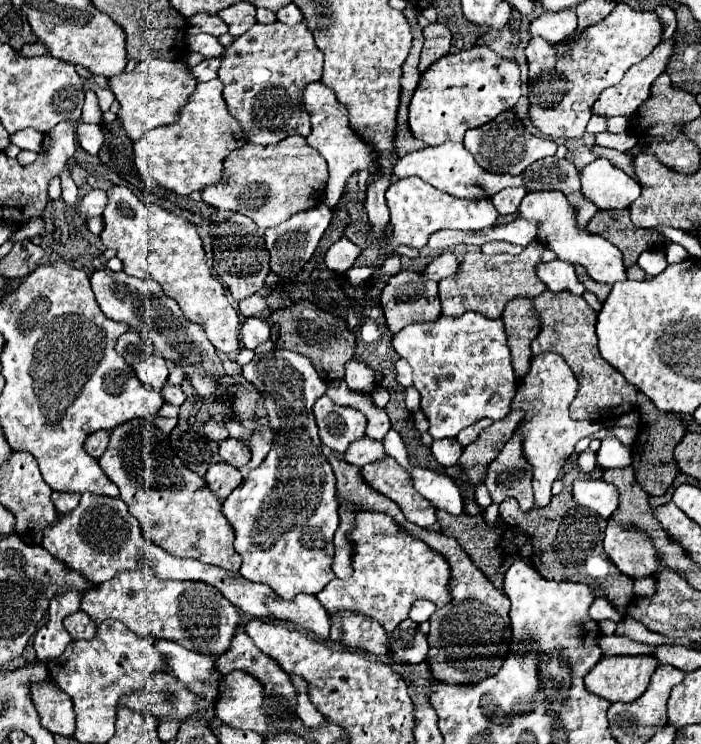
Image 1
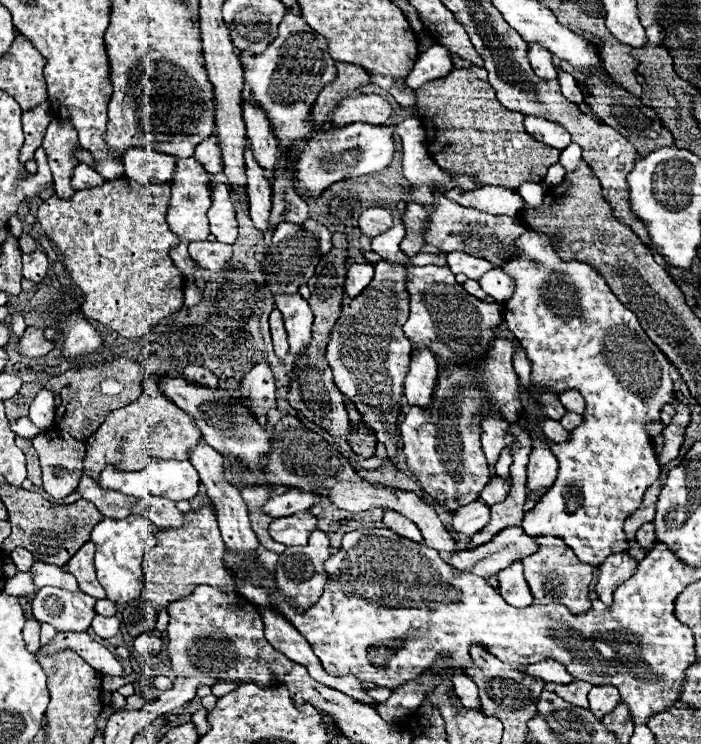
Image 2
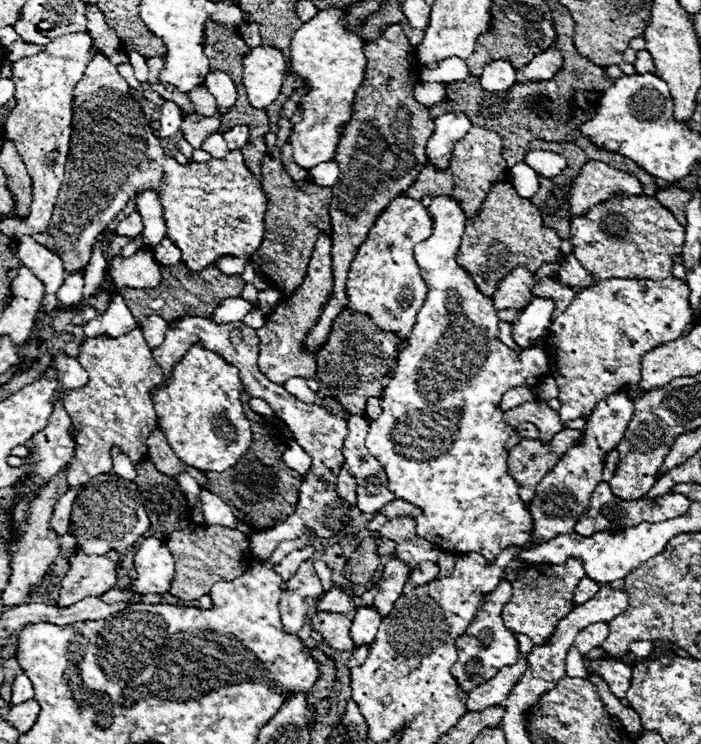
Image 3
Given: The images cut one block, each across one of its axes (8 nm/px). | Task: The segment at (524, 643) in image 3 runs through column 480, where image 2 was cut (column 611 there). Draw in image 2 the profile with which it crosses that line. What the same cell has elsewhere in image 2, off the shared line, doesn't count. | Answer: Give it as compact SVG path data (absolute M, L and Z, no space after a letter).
M592 686L588 700L590 700L592 714L596 718L602 718L604 714L612 712L616 704L620 704L620 692L618 688L612 688L612 686Z

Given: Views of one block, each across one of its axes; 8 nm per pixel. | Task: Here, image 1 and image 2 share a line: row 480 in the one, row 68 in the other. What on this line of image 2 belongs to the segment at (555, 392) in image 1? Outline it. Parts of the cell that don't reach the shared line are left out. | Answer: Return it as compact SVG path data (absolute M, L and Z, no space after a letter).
M530 44L528 58L530 58L532 70L536 72L538 78L542 78L542 80L554 80L556 78L556 70L554 70L554 64L552 64L552 54L546 48L542 48L540 44Z

